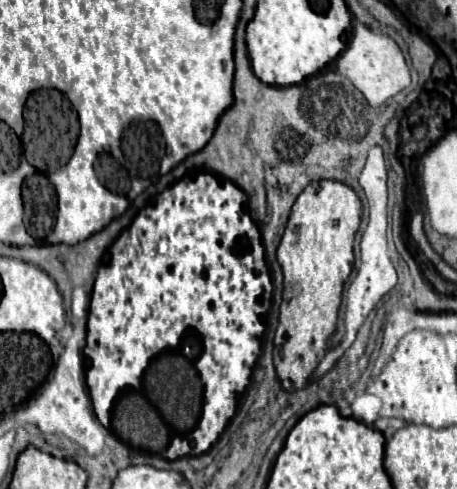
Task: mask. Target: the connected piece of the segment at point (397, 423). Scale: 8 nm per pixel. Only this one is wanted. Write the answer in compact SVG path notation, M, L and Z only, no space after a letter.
M377 418L373 426L389 440L401 426L405 426L405 420L399 420L399 418Z

